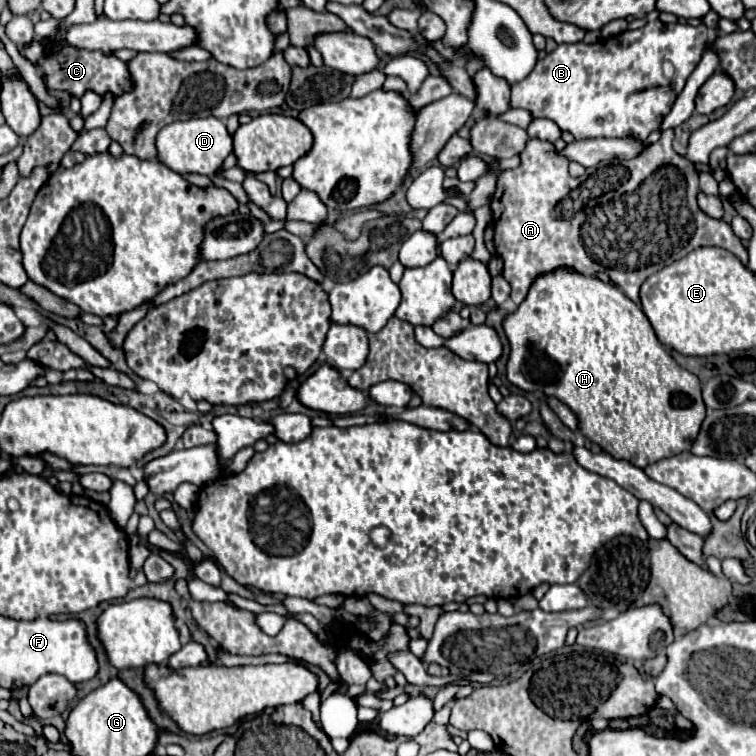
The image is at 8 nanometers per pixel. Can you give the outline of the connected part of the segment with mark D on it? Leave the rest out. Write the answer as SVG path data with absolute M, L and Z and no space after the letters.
M207 116L207 118L191 118L185 122L181 120L171 122L165 128L161 128L161 132L157 134L157 152L159 160L179 174L197 172L211 176L217 172L221 162L233 152L233 144L225 124L215 116Z

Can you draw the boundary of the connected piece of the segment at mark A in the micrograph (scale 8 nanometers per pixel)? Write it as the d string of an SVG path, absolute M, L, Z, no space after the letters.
M711 48L705 50L681 96L665 116L659 142L649 144L647 150L633 160L611 162L617 164L617 172L637 172L637 176L641 176L641 172L653 172L633 188L611 186L613 180L607 180L609 176L599 170L603 164L587 168L581 178L571 178L567 172L569 160L557 154L551 142L529 140L527 150L521 152L521 166L505 170L499 176L497 190L491 198L493 226L497 224L495 250L505 262L503 278L511 284L511 300L517 306L527 298L539 276L551 274L557 268L571 268L573 272L587 276L605 272L611 278L611 284L623 290L635 304L641 304L641 284L659 268L687 256L693 248L719 246L747 264L747 250L733 234L731 226L725 220L707 216L697 206L697 172L657 172L661 160L687 160L671 148L675 134L667 128L675 128L691 118L699 88L717 68L717 52Z

